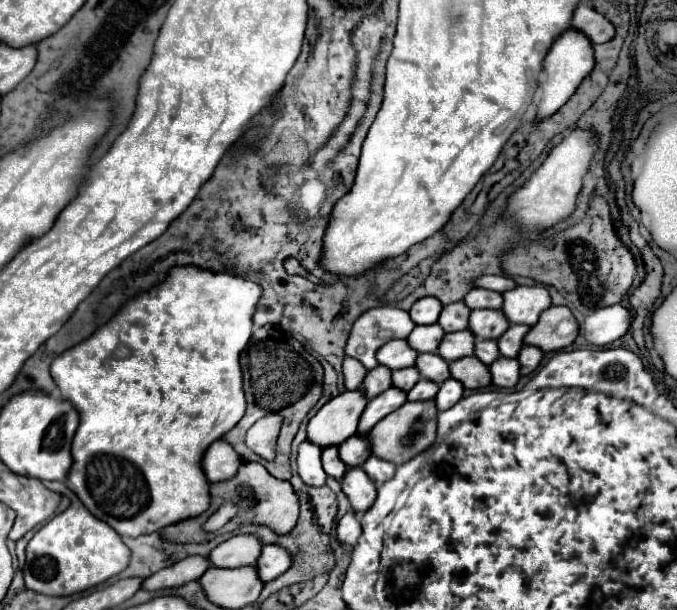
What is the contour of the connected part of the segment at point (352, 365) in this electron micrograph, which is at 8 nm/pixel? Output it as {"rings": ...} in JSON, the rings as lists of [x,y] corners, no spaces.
{"rings":[[[346,357],[344,359],[344,369],[342,369],[342,373],[344,373],[344,385],[346,385],[346,389],[360,389],[362,387],[362,381],[364,381],[364,377],[366,377],[366,367],[362,367],[362,363],[358,363],[356,359],[350,359],[350,357]]]}

